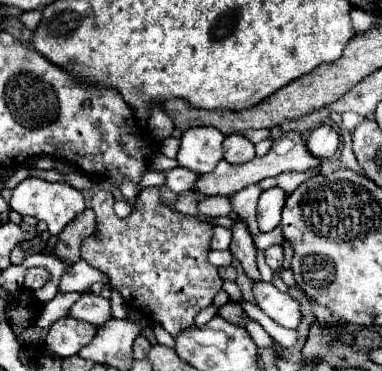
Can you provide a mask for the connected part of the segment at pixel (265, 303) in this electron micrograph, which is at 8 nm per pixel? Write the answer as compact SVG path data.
M254 282L254 294L256 304L260 310L264 310L274 322L278 322L284 328L298 328L302 322L302 308L296 298L292 298L288 292L280 292L268 282Z

